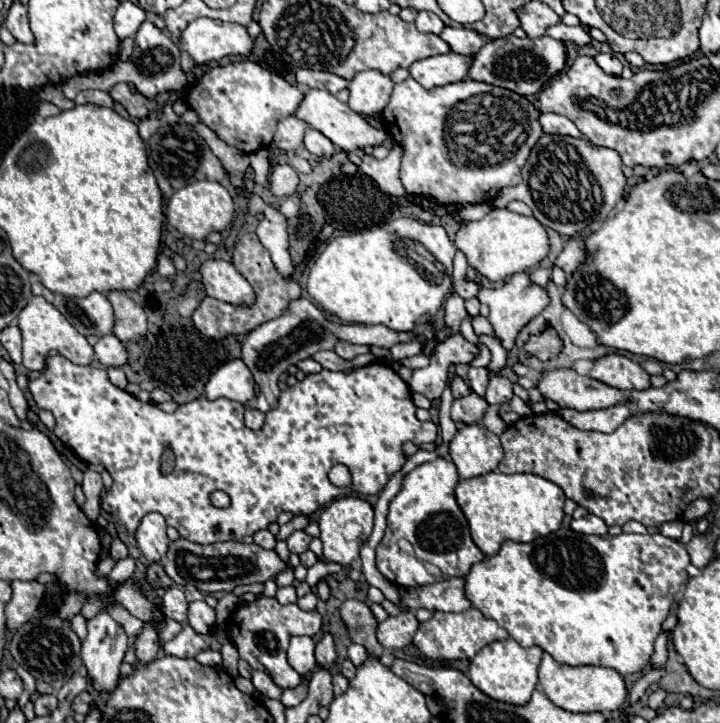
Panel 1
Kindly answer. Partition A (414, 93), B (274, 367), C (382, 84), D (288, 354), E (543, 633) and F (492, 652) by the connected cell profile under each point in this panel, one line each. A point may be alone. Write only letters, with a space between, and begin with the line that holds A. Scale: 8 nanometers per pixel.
A
B D
C
E
F

